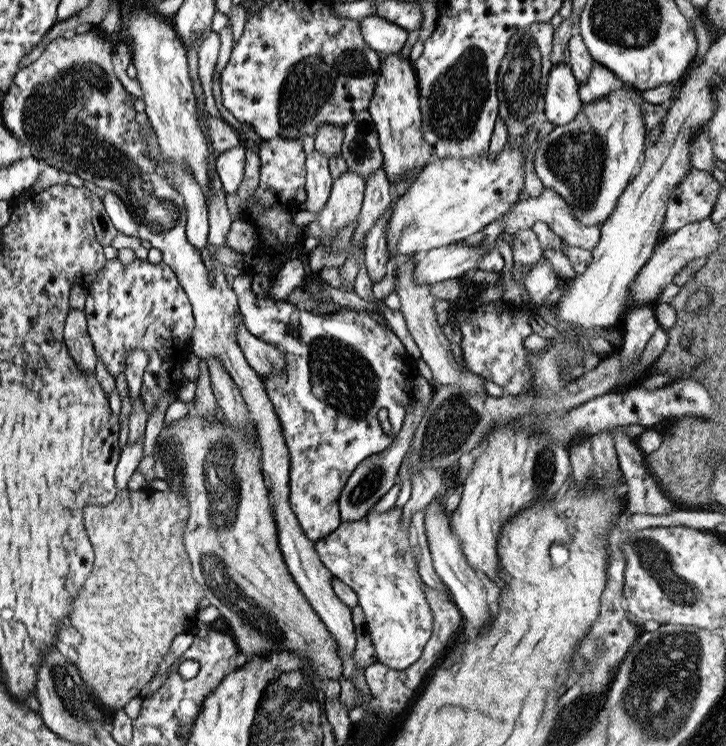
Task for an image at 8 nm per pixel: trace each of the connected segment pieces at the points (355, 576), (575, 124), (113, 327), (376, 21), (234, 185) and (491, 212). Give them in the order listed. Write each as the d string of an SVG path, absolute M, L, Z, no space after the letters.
M391 508L386 512L373 512L354 522L342 521L330 534L315 542L314 550L332 576L348 584L358 597L364 611L364 627L372 641L377 662L388 668L403 670L414 664L423 653L432 634L433 614L426 602L425 582L417 569L417 558L409 545L409 529L400 529L402 511Z
M625 83L624 88L613 90L609 96L582 104L572 122L555 126L545 138L536 141L536 150L532 152L536 176L545 189L551 188L565 200L570 210L574 211L576 221L582 226L601 226L606 222L630 178L638 174L643 161L643 146L647 142L643 110L639 106L642 99L638 89L631 83Z
M118 258L106 261L105 268L100 271L96 281L86 288L85 310L87 331L92 339L94 351L98 359L108 369L111 376L116 377L124 373L126 369L126 356L130 351L141 350L150 357L150 362L146 365L142 376L142 387L140 388L139 397L143 400L145 411L150 415L159 405L161 398L169 392L171 396L177 396L174 384L184 383L182 364L187 352L191 347L191 334L194 330L194 315L192 305L188 295L184 293L178 277L164 261L158 264L150 264L148 260L138 260L134 258L130 264L122 264Z
M368 16L360 24L366 44L382 56L401 51L408 38L408 31L378 16Z
M241 141L238 146L217 156L215 162L217 175L220 177L224 190L231 198L243 181L245 154L249 146L249 143Z
M532 127L523 136L514 138L515 142L505 147L491 158L489 151L470 158L433 158L426 163L415 181L405 190L402 197L392 204L392 216L388 220L386 249L390 260L398 255L425 255L430 250L462 242L467 237L483 230L489 223L500 220L508 214L518 200L518 192L524 187L524 164L526 155L522 154L520 144Z

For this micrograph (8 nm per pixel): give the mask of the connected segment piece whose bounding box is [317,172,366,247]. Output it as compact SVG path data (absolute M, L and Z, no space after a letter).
M345 172L332 185L325 208L317 218L320 228L326 236L320 236L320 247L324 247L328 239L334 239L334 233L346 229L361 214L366 180L353 172Z

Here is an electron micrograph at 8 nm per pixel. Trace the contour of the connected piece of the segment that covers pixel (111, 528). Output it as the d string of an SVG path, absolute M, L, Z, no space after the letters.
M150 487L136 492L126 488L111 503L106 505L90 504L90 506L86 506L84 509L83 523L94 551L94 569L91 572L91 578L83 585L83 592L79 593L71 602L73 611L71 612L70 623L82 635L82 642L76 647L78 653L78 661L75 663L76 668L84 681L84 685L94 693L94 696L100 703L107 707L116 710L124 709L131 699L139 697L144 685L154 677L156 667L162 661L162 656L168 654L174 637L178 636L178 634L184 634L184 632L194 632L197 627L198 619L196 615L199 612L198 605L200 600L205 597L205 592L193 577L193 567L183 543L183 532L187 525L188 517L189 506L186 499L172 491L154 491Z

